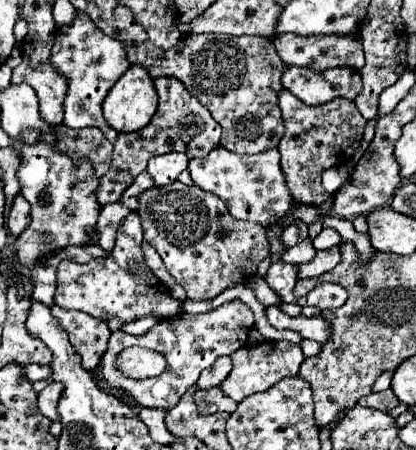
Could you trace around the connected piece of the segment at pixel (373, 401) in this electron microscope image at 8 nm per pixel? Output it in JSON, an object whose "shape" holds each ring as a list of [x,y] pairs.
{"shape":[[[385,390],[385,392],[381,392],[381,394],[371,392],[369,396],[361,398],[361,400],[359,400],[359,404],[361,404],[361,406],[369,406],[369,408],[377,408],[377,410],[387,412],[387,410],[391,410],[391,408],[399,406],[399,400],[395,398],[395,394],[393,394],[391,390]]]}

